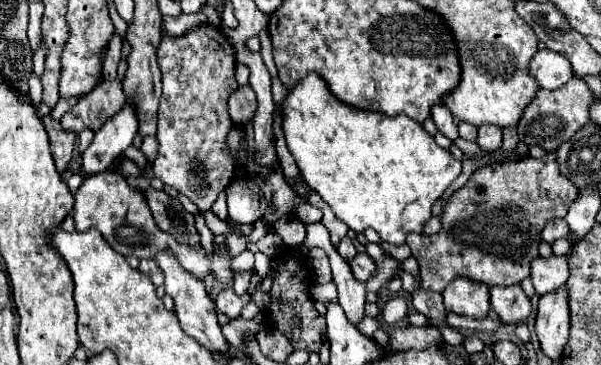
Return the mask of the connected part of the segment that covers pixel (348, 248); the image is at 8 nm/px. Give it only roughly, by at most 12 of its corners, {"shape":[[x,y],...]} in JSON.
{"shape":[[349,237],[339,243],[337,251],[343,259],[351,261],[357,249]]}

